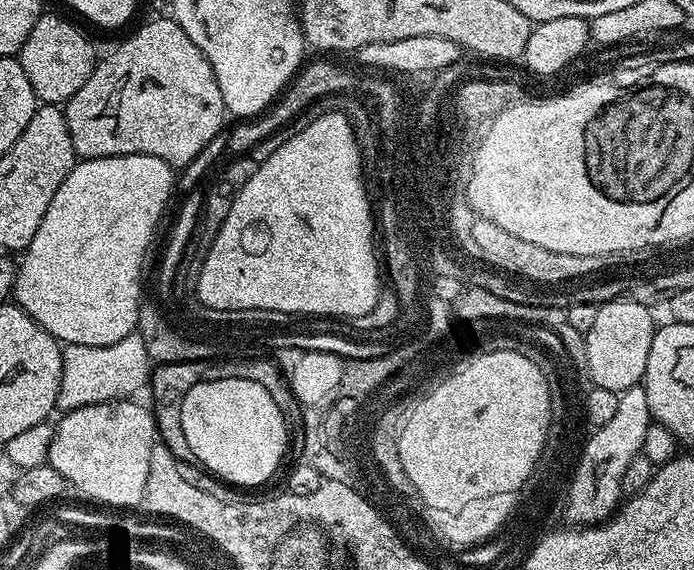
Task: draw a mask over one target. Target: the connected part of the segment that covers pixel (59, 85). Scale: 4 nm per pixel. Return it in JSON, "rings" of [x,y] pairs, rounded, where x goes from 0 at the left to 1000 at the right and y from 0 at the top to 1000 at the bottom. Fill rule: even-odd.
{"rings":[[[59,25],[55,39],[49,39],[49,53],[30,81],[26,104],[37,137],[43,137],[43,151],[49,158],[58,182],[91,186],[98,175],[124,151],[124,137],[138,121],[141,96],[133,77],[102,42],[86,28]]]}

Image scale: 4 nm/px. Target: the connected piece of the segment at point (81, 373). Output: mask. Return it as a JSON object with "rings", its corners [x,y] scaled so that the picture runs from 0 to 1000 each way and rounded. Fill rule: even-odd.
{"rings":[[[200,584],[183,588],[159,607],[133,609],[97,604],[91,609],[89,670],[85,672],[82,714],[104,721],[118,712],[146,709],[150,704],[192,696],[215,672],[219,637]]]}

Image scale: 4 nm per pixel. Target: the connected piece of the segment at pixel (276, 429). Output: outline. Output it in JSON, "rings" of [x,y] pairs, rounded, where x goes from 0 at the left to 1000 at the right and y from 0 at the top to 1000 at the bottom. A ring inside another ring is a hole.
{"rings":[[[336,658],[318,667],[291,667],[268,691],[262,707],[262,753],[268,775],[280,793],[282,814],[301,821],[311,835],[330,842],[334,849],[347,849],[363,856],[367,849],[380,849],[398,828],[403,805],[409,800],[409,784],[415,779],[416,746],[401,719],[395,698],[389,698],[385,679],[376,668],[356,667]]]}

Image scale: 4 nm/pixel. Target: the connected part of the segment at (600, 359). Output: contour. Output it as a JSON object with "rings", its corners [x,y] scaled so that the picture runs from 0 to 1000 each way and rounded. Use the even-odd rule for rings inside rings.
{"rings":[[[880,526],[862,539],[862,558],[841,593],[841,623],[852,672],[867,684],[896,689],[918,679],[931,656],[931,628],[937,628],[937,600],[947,579],[939,568],[941,542],[916,526]]]}

